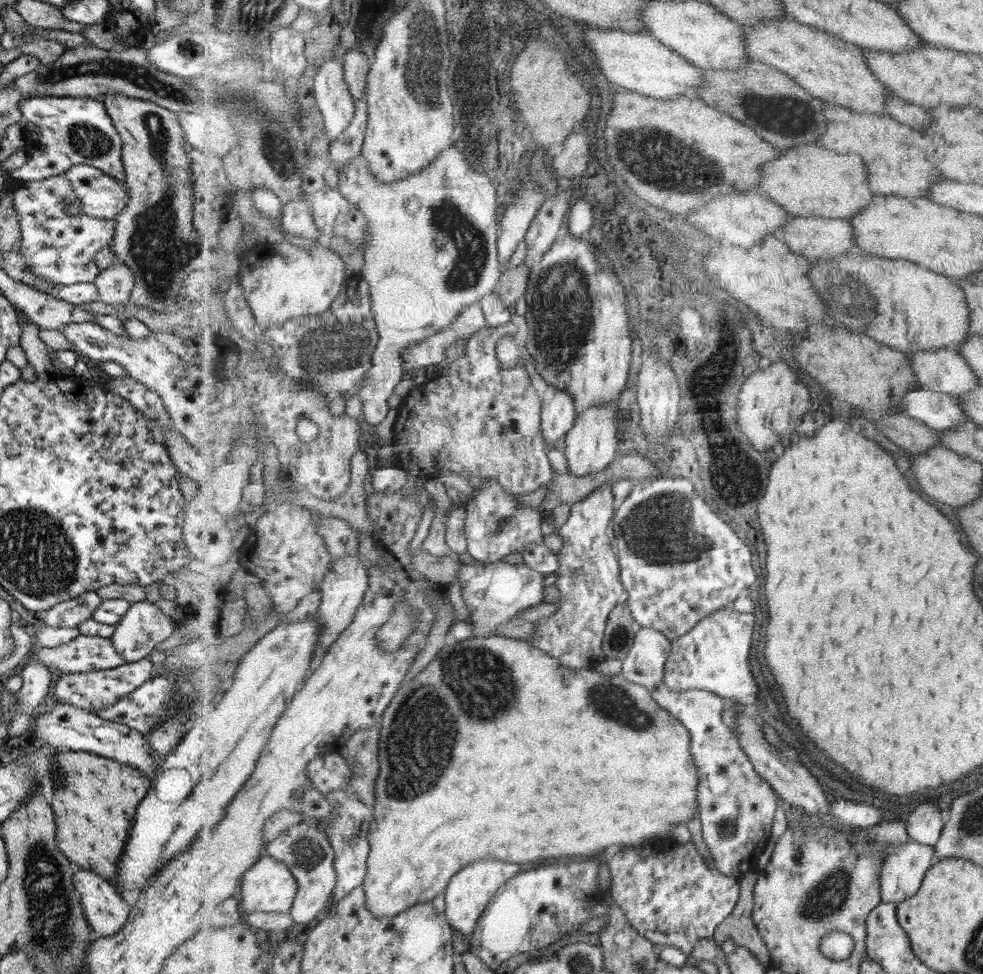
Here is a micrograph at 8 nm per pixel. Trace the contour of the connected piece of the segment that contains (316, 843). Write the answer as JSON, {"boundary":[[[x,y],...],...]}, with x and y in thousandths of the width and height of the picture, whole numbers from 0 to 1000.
{"boundary":[[[316,843],[297,848],[290,856],[273,866],[269,877],[292,887],[302,902],[304,916],[297,932],[301,947],[310,950],[328,943],[340,928],[340,916],[344,907],[342,874],[332,853]]]}

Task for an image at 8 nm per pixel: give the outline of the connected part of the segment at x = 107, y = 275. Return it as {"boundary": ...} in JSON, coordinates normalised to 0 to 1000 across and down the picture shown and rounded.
{"boundary":[[[119,267],[113,274],[101,277],[94,290],[98,296],[98,308],[111,314],[128,312],[132,308],[134,285],[131,276]]]}

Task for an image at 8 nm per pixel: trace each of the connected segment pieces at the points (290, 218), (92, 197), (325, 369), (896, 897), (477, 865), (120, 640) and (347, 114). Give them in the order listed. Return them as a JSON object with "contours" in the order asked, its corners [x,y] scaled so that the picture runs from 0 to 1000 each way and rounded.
{"contours":[[[[310,204],[296,206],[287,215],[288,238],[310,245],[329,247]]],[[[77,168],[64,177],[70,193],[81,209],[82,218],[101,226],[112,226],[130,207],[130,193],[105,176],[87,168]]],[[[366,282],[356,283],[345,300],[345,305],[338,312],[336,318],[329,325],[313,325],[313,326],[302,326],[294,330],[290,330],[276,339],[271,340],[272,353],[277,355],[281,363],[285,368],[285,374],[294,386],[302,387],[304,390],[315,390],[322,399],[329,399],[334,401],[337,406],[343,402],[350,402],[362,397],[366,400],[372,389],[372,383],[378,377],[378,369],[380,363],[380,358],[387,349],[387,341],[385,340],[385,335],[383,332],[383,326],[380,320],[378,319],[378,305],[376,304],[376,293],[368,285]]],[[[925,862],[913,869],[901,871],[901,884],[896,896],[897,926],[915,928],[933,918],[944,893],[950,888],[952,873],[950,869]]],[[[487,883],[469,892],[456,907],[453,914],[453,937],[460,951],[476,964],[485,955],[489,939],[501,926],[506,915],[528,895],[526,887],[514,887],[510,883]]],[[[145,615],[132,619],[129,628],[116,642],[112,658],[116,667],[124,674],[125,681],[132,681],[151,676],[156,663],[160,659],[168,657],[176,649],[178,649],[178,642],[164,629],[164,626],[158,620]]],[[[330,60],[330,64],[321,70],[317,87],[318,100],[328,120],[330,138],[339,146],[353,133],[362,116],[362,104],[352,83],[350,66],[345,64],[345,60]]]]}

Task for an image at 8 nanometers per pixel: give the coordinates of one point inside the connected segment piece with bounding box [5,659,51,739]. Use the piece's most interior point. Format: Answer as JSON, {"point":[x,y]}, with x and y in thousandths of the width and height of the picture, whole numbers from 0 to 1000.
{"point":[36,703]}

